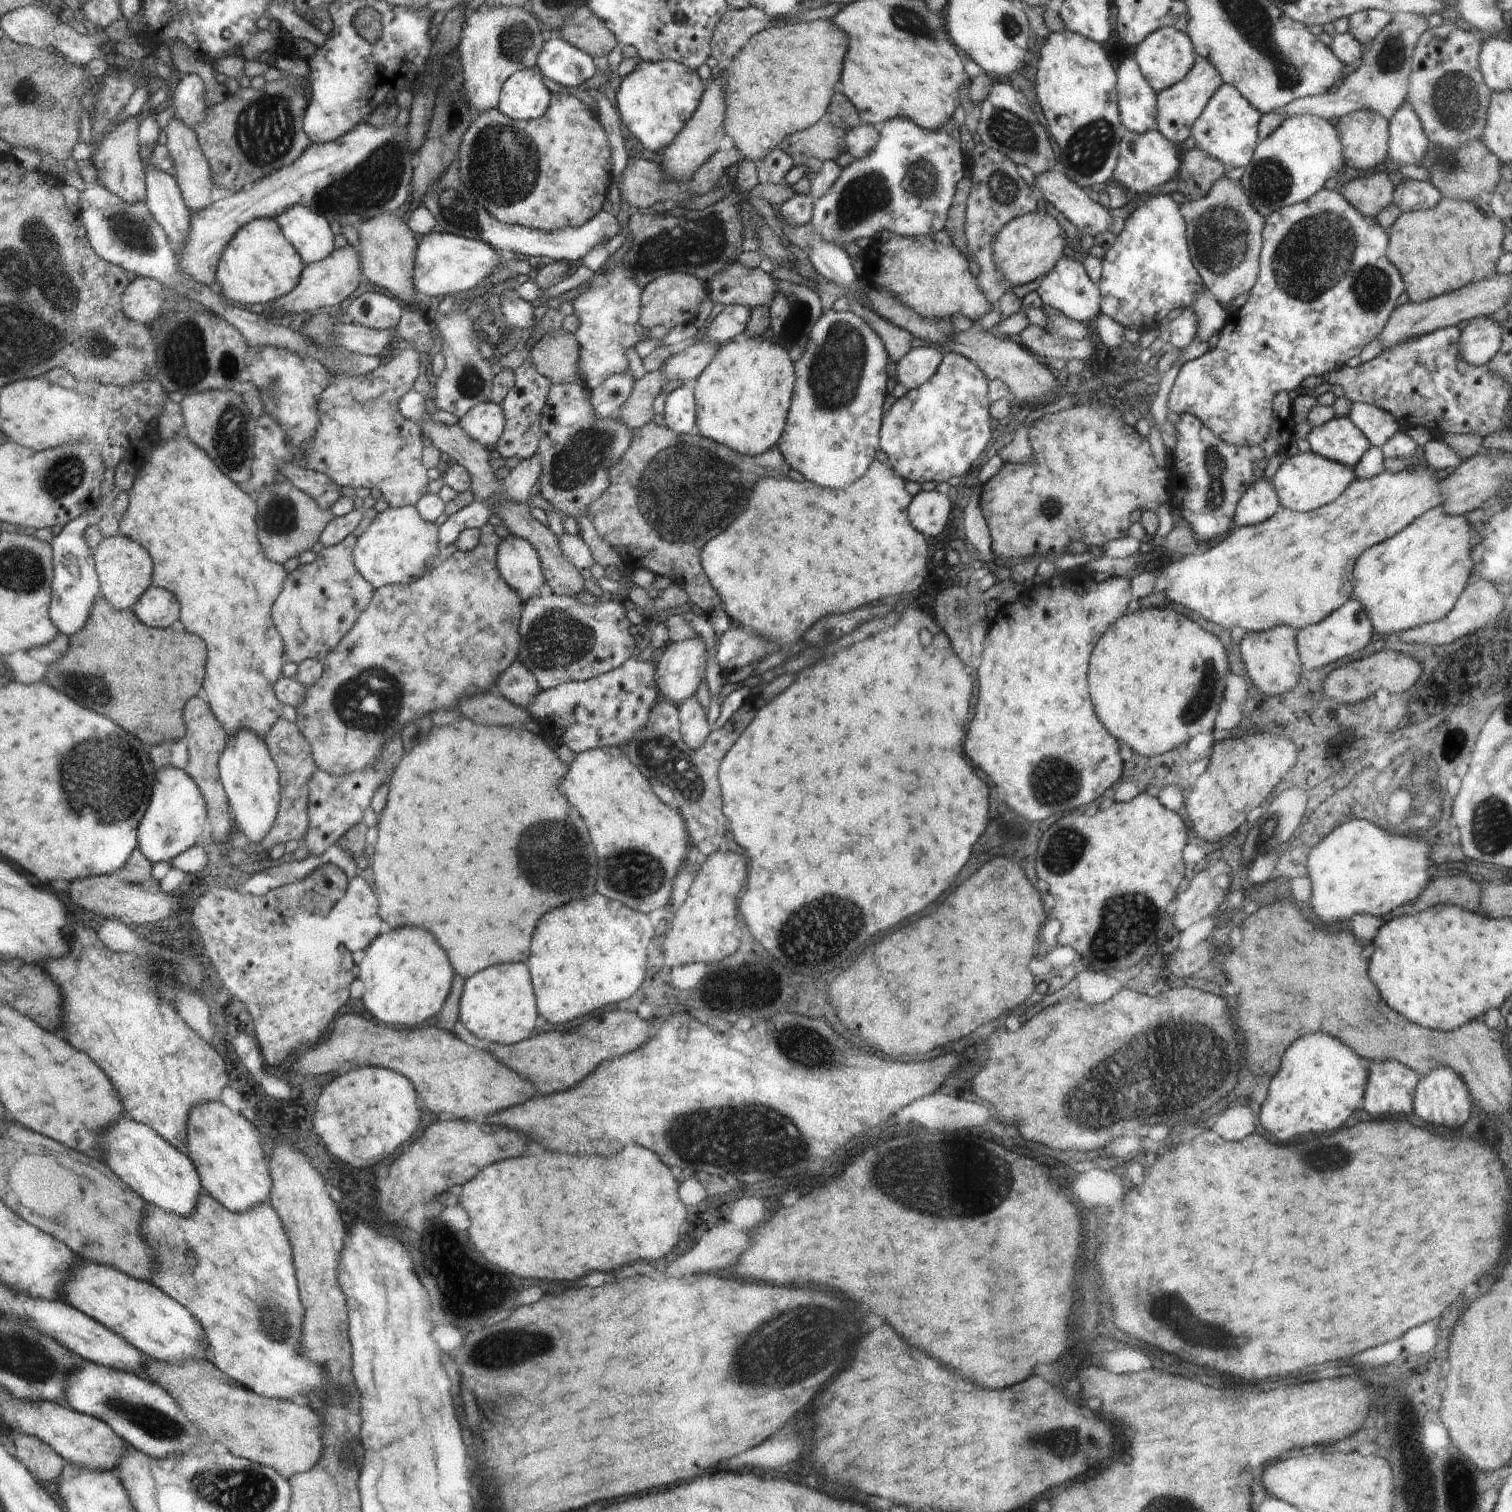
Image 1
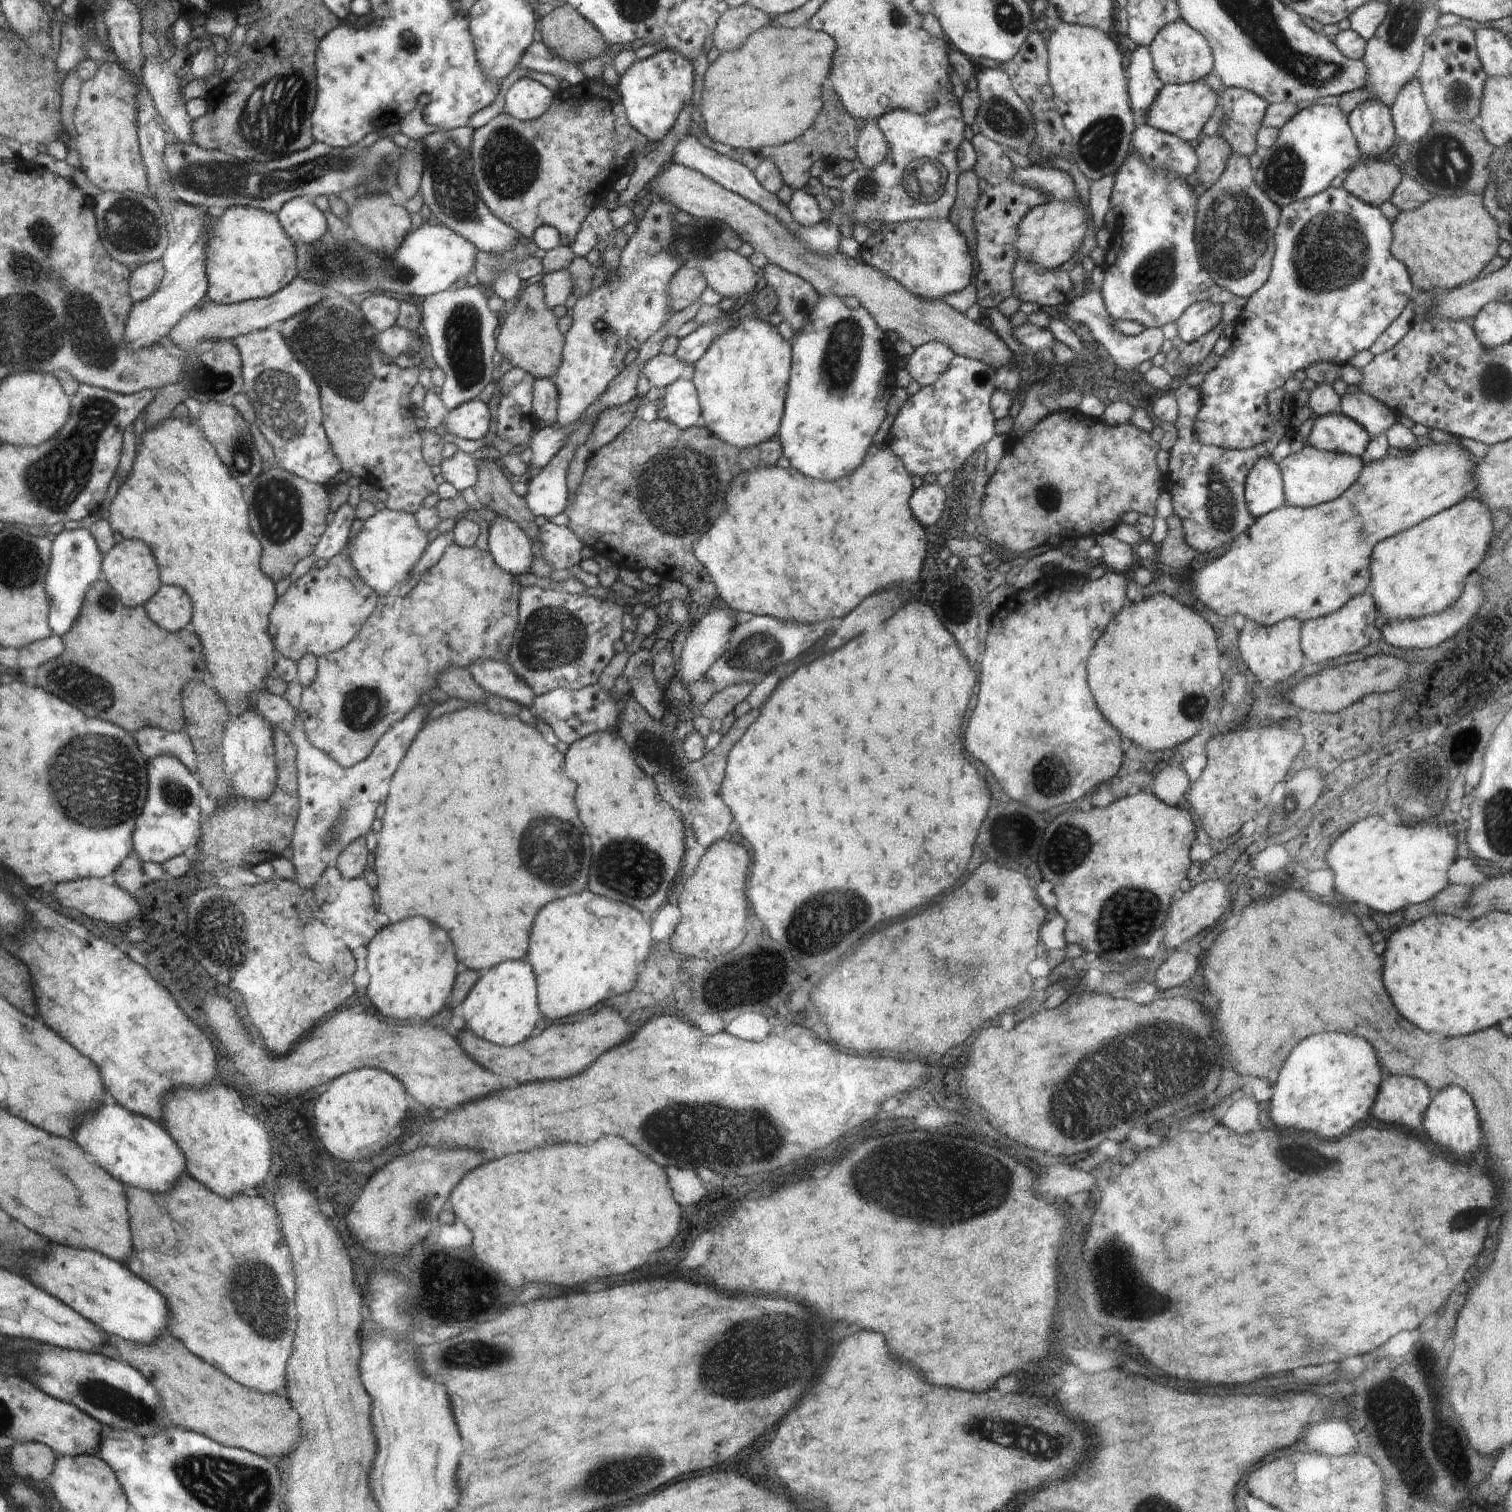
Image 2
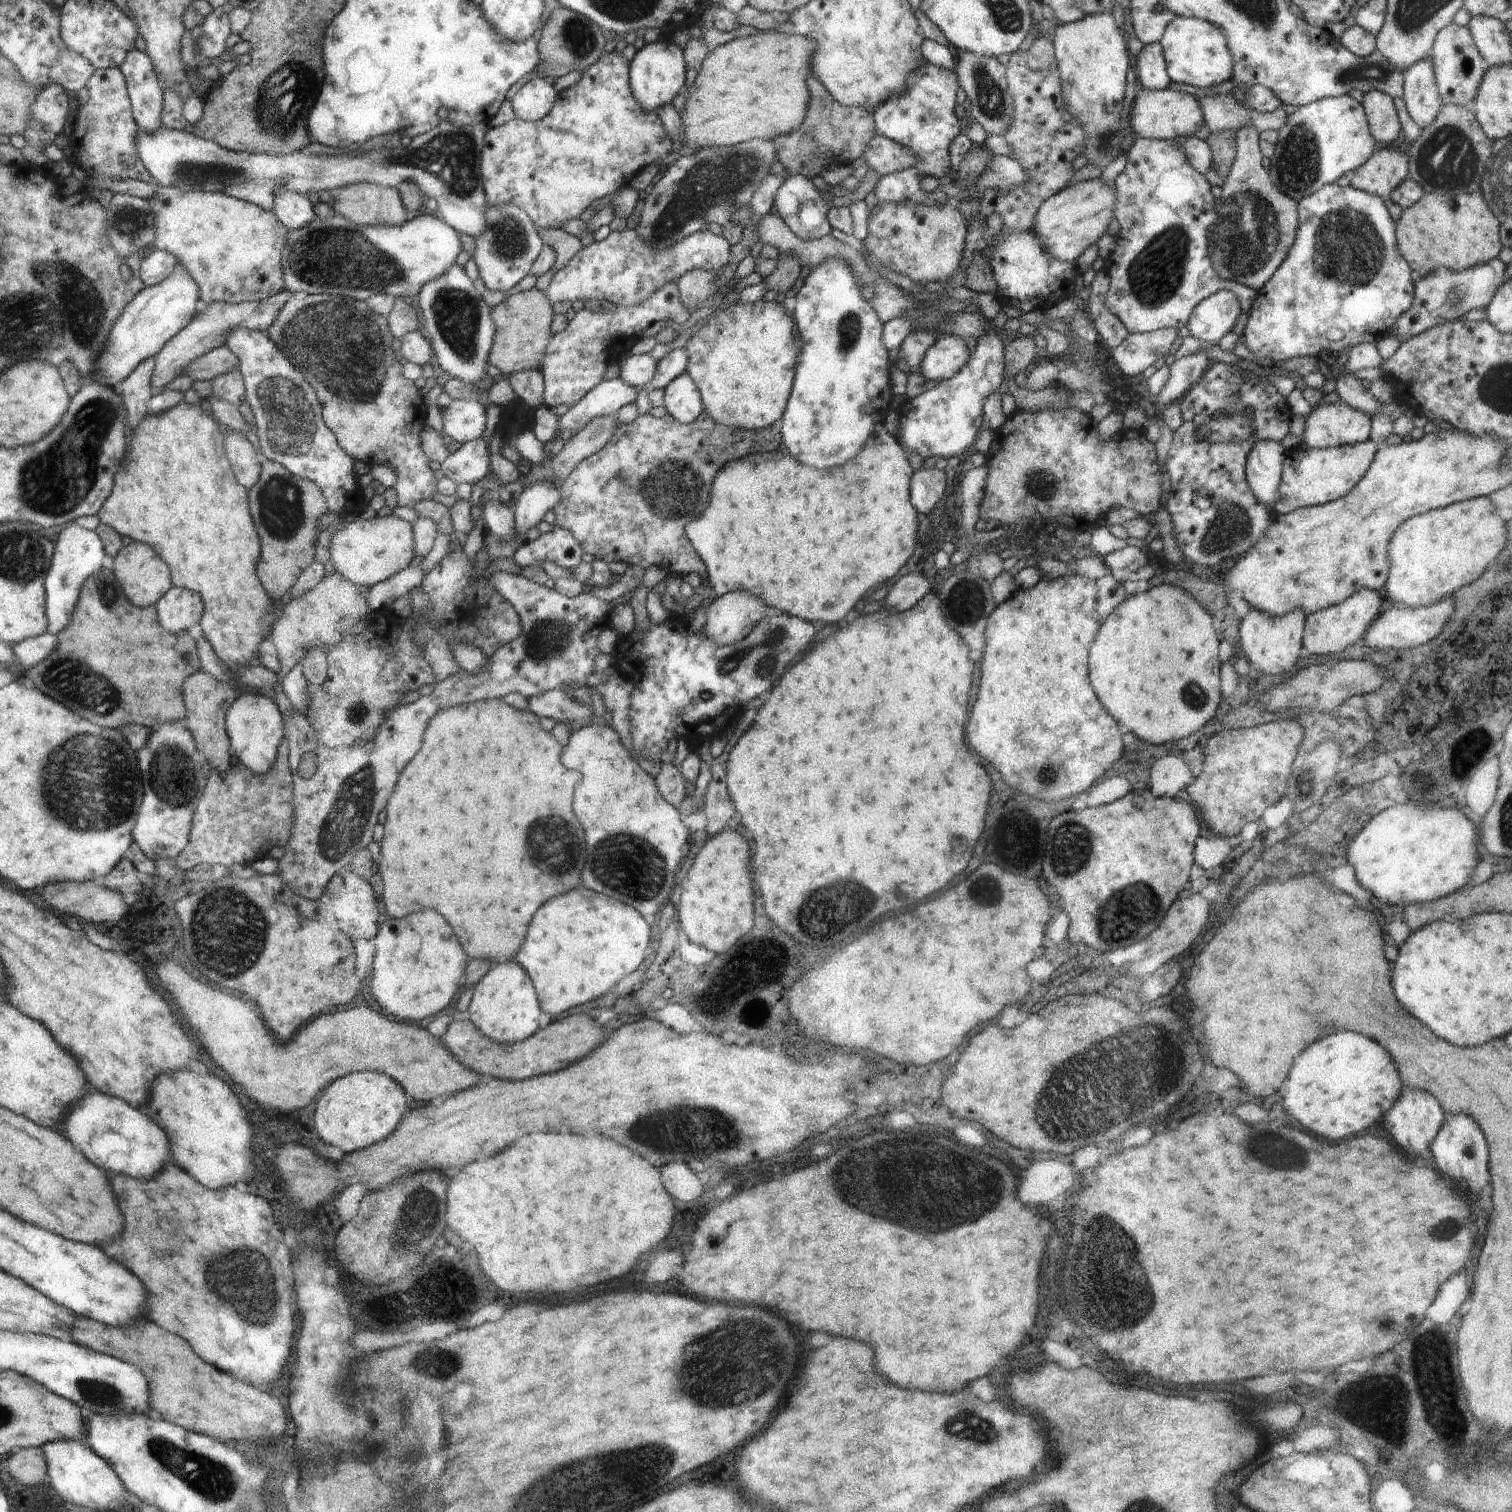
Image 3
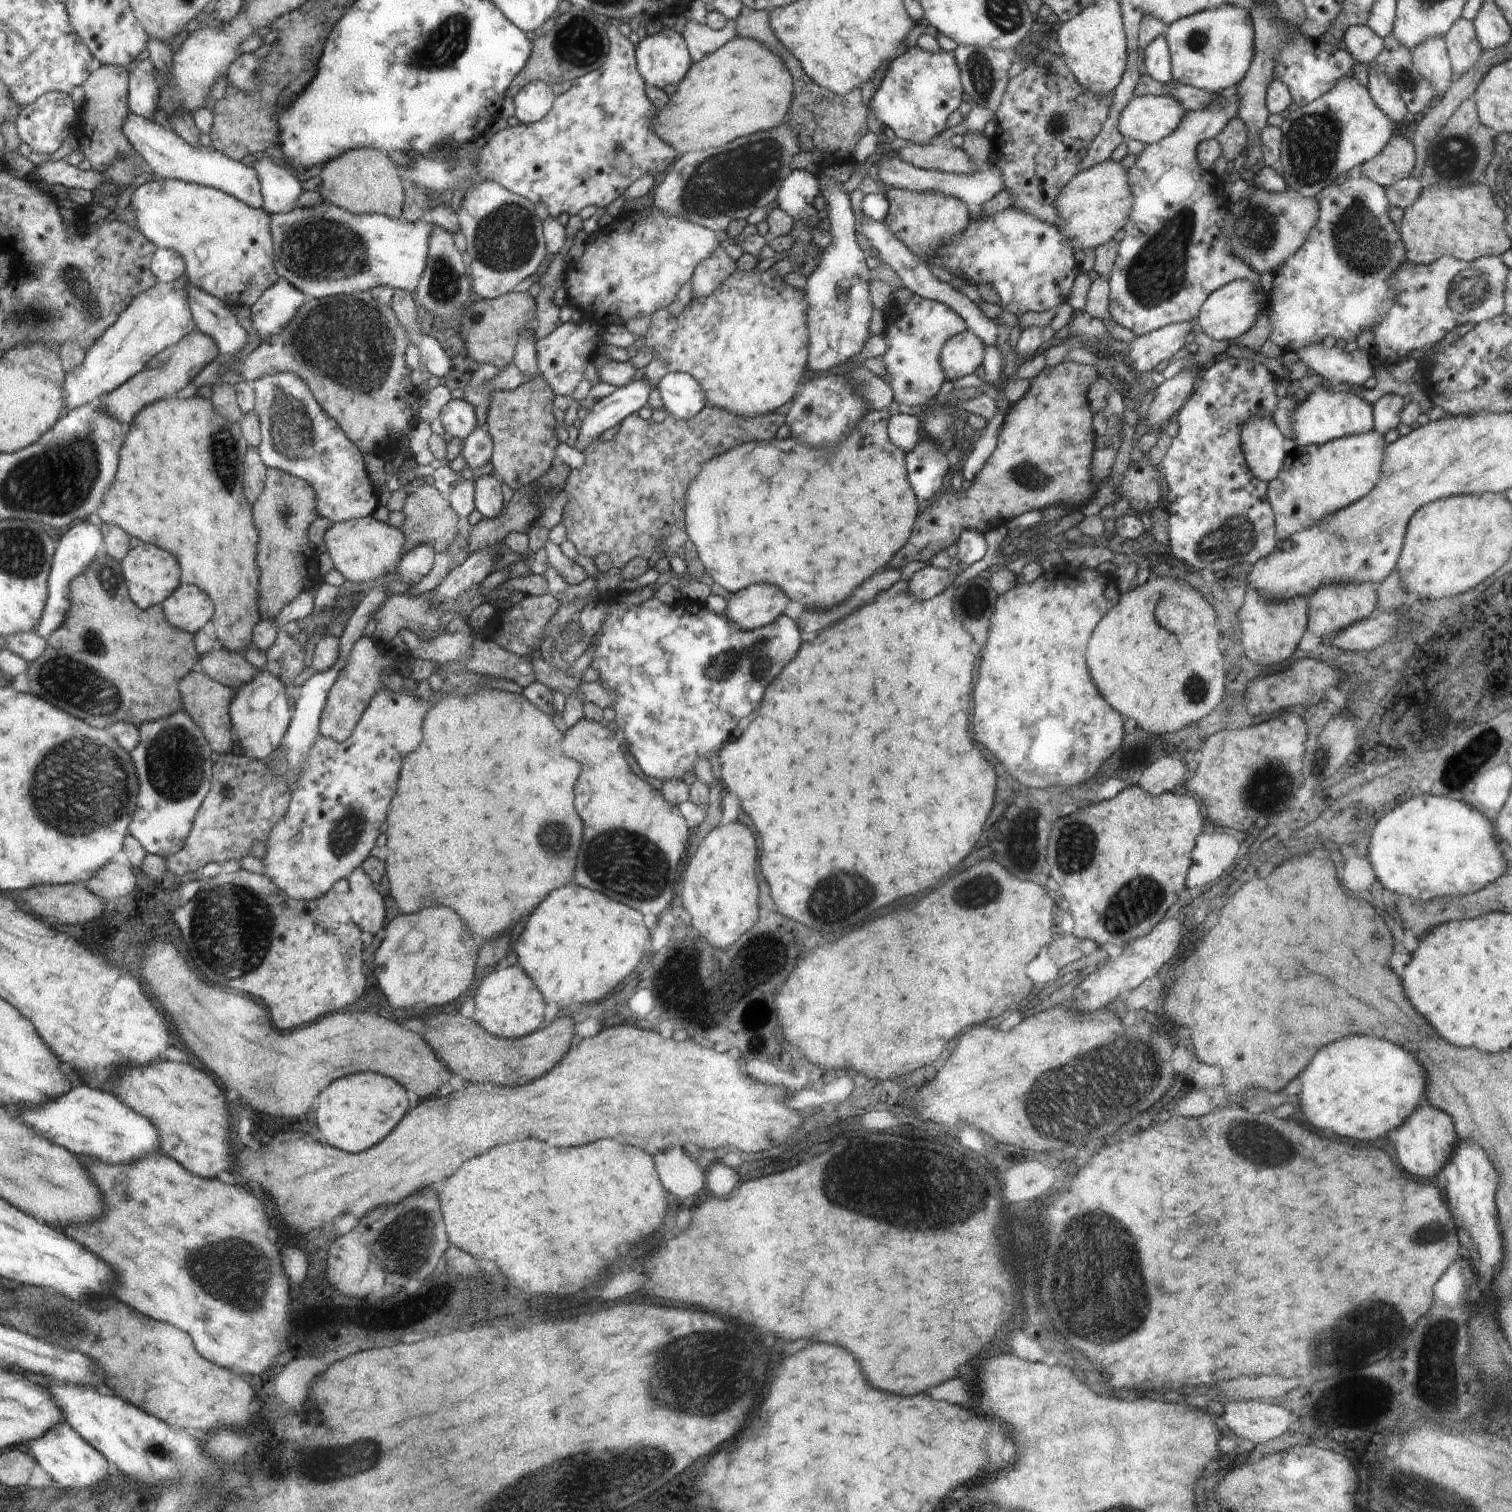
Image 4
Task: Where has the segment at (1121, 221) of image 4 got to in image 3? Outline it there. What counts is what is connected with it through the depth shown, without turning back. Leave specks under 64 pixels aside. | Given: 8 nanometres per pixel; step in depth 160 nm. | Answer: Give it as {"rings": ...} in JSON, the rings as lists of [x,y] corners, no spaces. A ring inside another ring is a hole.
{"rings":[[[1100,178],[1078,181],[1053,194],[1039,206],[1032,230],[1043,238],[1051,255],[1061,261],[1075,262],[1080,254],[1092,244],[1097,244],[1097,240],[1106,233],[1108,224],[1114,218],[1116,199],[1112,183],[1105,183]]]}

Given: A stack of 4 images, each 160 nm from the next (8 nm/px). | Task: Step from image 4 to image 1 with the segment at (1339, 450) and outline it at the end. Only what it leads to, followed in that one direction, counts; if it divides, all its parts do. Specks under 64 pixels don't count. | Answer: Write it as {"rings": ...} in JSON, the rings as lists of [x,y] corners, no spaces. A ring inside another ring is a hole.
{"rings":[[[1300,452],[1290,456],[1276,470],[1272,478],[1274,490],[1281,508],[1297,512],[1312,512],[1334,502],[1355,480],[1353,468],[1324,459],[1314,452]]]}

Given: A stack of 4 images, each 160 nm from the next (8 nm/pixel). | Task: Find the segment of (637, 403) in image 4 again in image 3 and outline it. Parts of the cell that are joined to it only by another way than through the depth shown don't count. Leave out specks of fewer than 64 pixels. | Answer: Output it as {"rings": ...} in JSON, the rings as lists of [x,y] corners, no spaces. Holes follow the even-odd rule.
{"rings":[[[684,347],[672,349],[661,360],[656,363],[656,370],[650,380],[641,387],[635,387],[638,391],[644,391],[647,395],[656,388],[666,388],[677,376],[687,370],[689,364],[689,354]]]}

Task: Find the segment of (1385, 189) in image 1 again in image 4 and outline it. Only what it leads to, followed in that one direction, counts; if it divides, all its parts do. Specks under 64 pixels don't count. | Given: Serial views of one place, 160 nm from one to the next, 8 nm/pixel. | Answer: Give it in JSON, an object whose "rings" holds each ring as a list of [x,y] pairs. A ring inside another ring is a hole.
{"rings":[[[1396,133],[1390,137],[1382,152],[1361,164],[1361,175],[1386,188],[1402,177],[1410,177],[1416,159],[1413,143]]]}

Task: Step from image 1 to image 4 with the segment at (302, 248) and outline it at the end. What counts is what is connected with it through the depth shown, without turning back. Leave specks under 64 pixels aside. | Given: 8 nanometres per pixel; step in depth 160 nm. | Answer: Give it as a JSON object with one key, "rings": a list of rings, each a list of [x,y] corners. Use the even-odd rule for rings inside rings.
{"rings":[[[268,154],[259,157],[254,168],[261,184],[262,208],[270,215],[293,209],[303,191],[302,181],[286,168],[273,162]]]}

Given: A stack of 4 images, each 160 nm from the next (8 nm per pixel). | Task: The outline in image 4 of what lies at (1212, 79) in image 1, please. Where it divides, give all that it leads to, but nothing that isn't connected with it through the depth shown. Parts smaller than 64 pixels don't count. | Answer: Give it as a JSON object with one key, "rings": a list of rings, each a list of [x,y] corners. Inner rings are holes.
{"rings":[[[1168,95],[1132,97],[1120,111],[1117,127],[1123,138],[1151,145],[1168,136],[1184,113]]]}

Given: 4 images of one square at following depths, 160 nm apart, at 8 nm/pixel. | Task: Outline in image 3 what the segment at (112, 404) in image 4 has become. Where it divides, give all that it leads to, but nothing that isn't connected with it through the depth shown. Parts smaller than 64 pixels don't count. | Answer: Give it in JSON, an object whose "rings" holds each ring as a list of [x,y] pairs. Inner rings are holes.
{"rings":[[[288,290],[280,291],[269,299],[250,300],[242,303],[213,302],[198,315],[178,335],[174,335],[162,350],[155,355],[155,367],[151,374],[151,386],[154,393],[163,392],[169,388],[177,376],[182,375],[191,362],[225,344],[229,334],[238,327],[266,331],[278,319],[278,312],[282,310],[286,301],[294,296]]]}

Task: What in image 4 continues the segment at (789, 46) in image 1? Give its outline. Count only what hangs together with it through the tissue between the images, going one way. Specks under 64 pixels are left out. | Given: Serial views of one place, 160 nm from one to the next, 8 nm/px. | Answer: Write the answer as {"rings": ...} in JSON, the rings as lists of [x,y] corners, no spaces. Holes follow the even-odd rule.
{"rings":[[[736,36],[692,64],[688,75],[677,84],[676,92],[669,96],[669,101],[656,110],[652,128],[666,144],[677,150],[678,157],[690,151],[720,147],[734,139],[769,131],[786,122],[794,100],[793,88],[792,73],[780,55],[756,39]]]}

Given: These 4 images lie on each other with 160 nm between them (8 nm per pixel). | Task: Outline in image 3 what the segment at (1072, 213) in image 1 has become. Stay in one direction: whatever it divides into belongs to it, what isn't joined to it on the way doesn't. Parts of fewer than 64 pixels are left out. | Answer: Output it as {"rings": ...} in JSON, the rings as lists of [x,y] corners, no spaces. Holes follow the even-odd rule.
{"rings":[[[992,155],[985,171],[973,184],[973,188],[975,196],[980,200],[986,189],[1005,191],[1023,183],[1026,179],[1026,171],[1017,160],[1006,155]]]}

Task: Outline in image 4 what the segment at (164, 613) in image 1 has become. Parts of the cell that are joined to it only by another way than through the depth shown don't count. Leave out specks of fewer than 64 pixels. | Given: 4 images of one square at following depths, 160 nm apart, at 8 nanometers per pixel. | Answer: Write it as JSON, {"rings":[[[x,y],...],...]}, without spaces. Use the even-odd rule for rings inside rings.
{"rings":[[[180,584],[161,605],[171,625],[195,633],[211,622],[216,611],[213,600],[201,588],[189,584]]]}

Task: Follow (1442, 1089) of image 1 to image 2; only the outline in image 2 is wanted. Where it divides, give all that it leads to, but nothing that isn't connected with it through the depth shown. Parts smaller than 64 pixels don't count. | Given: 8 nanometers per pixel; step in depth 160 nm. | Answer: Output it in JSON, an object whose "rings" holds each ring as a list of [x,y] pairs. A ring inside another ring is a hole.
{"rings":[[[1445,1088],[1433,1093],[1431,1103],[1424,1117],[1423,1126],[1426,1128],[1428,1136],[1438,1146],[1442,1146],[1446,1152],[1454,1154],[1456,1158],[1470,1158],[1480,1148],[1482,1132],[1480,1132],[1478,1114],[1476,1114],[1476,1108],[1474,1108],[1470,1096],[1464,1090],[1460,1092],[1458,1088]]]}

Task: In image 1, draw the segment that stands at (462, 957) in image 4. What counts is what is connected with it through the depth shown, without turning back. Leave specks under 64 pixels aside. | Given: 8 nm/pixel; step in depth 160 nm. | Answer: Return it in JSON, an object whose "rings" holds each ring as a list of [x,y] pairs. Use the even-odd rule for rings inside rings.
{"rings":[[[396,928],[390,930],[388,934],[377,936],[378,940],[374,940],[372,946],[368,946],[365,950],[364,960],[360,962],[360,978],[366,986],[364,992],[364,1006],[368,1008],[370,1014],[374,1014],[380,1022],[392,1024],[392,1026],[418,1026],[422,1024],[426,1018],[432,1018],[440,1012],[442,1004],[445,1004],[452,990],[452,978],[455,978],[454,971],[446,952],[438,946],[436,938],[422,930],[422,928]]]}

